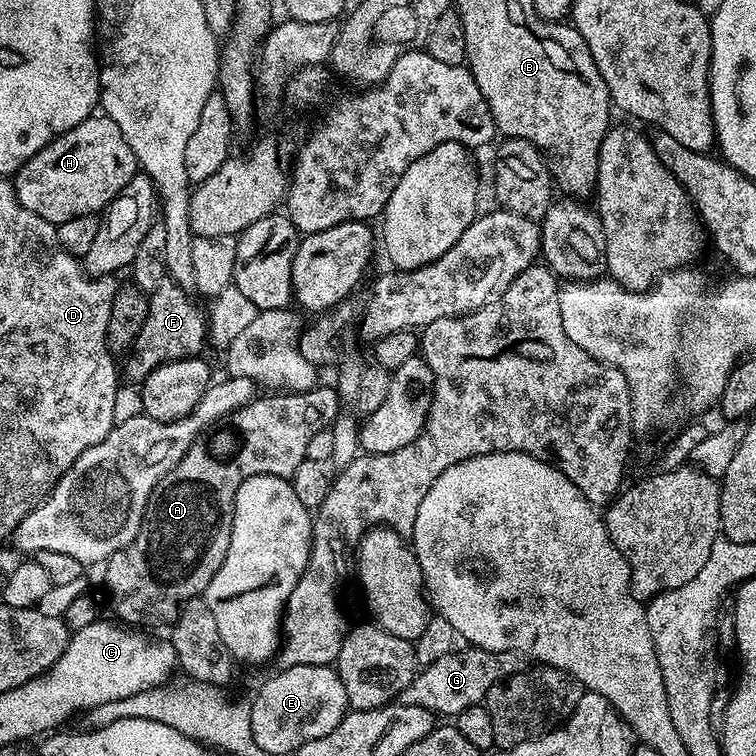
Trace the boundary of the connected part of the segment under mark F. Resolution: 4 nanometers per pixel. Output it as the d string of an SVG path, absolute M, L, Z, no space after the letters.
M165 278L162 286L158 286L158 290L151 293L148 301L148 317L142 326L142 330L138 334L138 338L132 343L131 352L127 353L126 359L123 361L122 368L128 371L128 376L135 382L143 382L154 369L162 366L166 362L174 362L175 360L187 360L189 358L196 358L201 355L200 352L206 348L206 341L208 340L208 321L205 313L200 312L200 308L194 301L188 297L189 293L182 287L181 284L176 283L171 278Z

